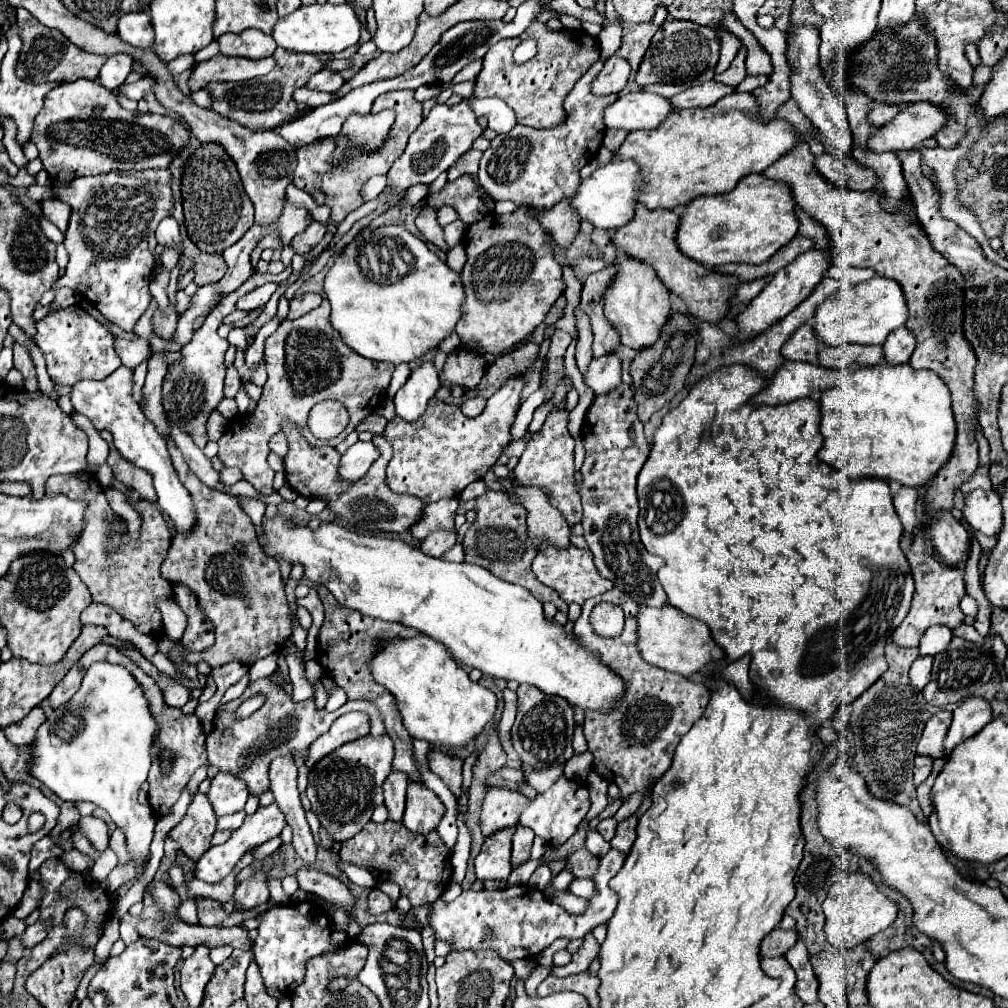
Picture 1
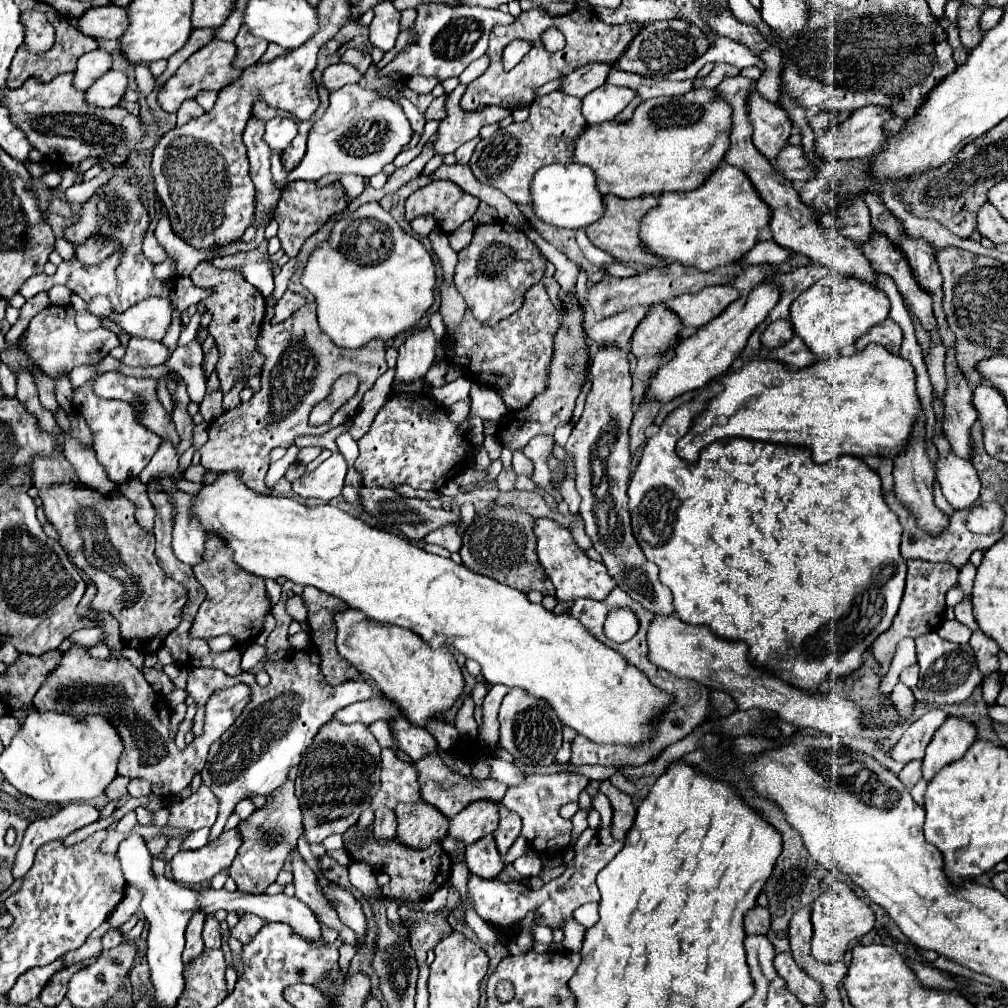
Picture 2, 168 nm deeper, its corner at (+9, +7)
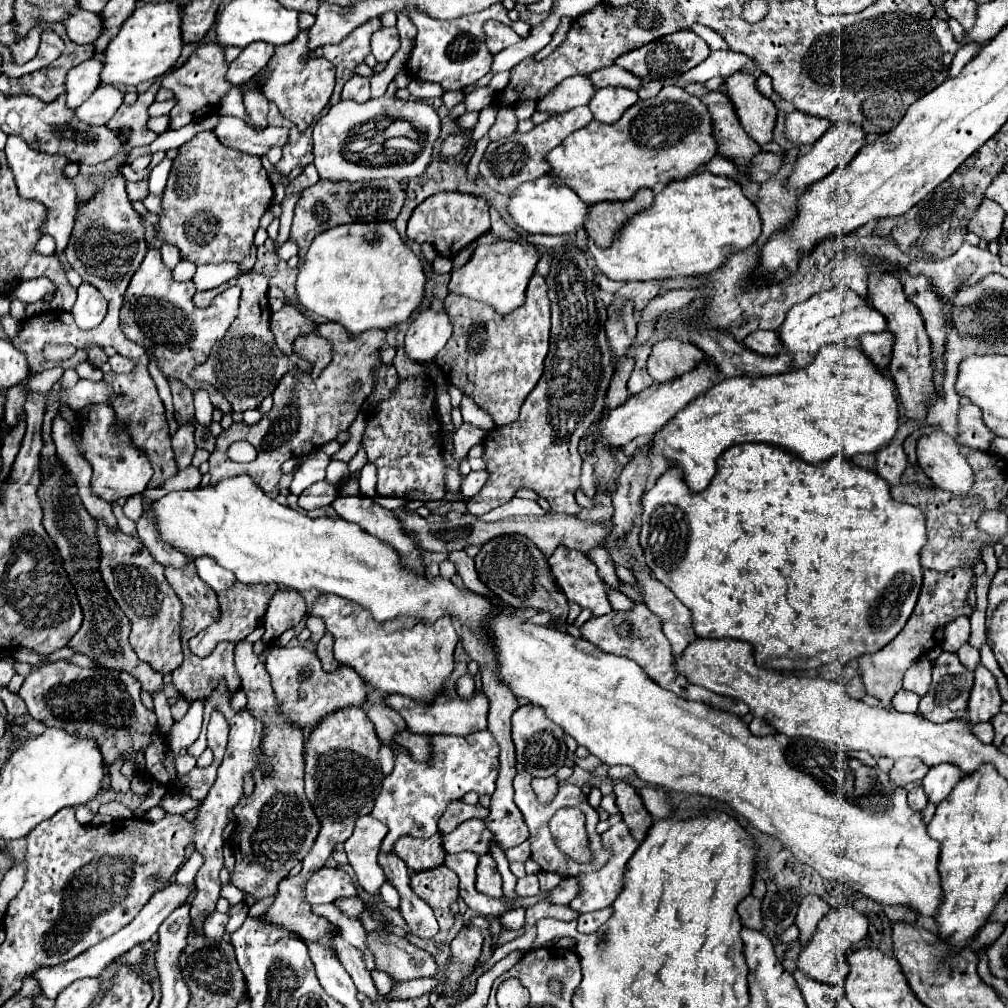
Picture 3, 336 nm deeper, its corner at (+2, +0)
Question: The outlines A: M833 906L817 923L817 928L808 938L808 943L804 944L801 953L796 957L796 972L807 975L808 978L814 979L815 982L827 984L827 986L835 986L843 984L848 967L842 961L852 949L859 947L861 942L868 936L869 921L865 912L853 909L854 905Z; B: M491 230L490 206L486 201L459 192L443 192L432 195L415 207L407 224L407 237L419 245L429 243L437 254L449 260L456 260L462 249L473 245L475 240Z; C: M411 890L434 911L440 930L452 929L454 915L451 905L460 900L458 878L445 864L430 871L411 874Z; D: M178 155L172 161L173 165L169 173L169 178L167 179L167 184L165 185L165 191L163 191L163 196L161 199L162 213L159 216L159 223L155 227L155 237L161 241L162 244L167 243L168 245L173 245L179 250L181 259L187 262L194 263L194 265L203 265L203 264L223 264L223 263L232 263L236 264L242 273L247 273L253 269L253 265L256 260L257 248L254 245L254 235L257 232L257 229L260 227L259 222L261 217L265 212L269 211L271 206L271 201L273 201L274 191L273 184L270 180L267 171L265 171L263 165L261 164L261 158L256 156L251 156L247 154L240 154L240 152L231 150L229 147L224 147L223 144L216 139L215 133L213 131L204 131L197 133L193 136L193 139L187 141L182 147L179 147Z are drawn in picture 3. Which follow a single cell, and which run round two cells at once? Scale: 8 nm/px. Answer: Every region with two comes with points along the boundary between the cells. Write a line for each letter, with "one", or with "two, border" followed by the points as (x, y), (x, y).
A: one
B: one
C: one
D: one

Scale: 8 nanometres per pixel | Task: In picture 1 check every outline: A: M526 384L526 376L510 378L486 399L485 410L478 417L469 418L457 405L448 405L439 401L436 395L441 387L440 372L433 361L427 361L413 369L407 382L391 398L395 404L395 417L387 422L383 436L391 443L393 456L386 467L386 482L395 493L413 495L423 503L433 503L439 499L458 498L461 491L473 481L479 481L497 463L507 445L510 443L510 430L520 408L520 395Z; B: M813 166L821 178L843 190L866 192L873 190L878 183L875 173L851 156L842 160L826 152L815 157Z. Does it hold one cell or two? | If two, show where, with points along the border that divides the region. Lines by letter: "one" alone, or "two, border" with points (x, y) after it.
A: two, border (433, 395), (427, 402), (424, 412), (415, 421), (408, 422), (397, 415)
B: one

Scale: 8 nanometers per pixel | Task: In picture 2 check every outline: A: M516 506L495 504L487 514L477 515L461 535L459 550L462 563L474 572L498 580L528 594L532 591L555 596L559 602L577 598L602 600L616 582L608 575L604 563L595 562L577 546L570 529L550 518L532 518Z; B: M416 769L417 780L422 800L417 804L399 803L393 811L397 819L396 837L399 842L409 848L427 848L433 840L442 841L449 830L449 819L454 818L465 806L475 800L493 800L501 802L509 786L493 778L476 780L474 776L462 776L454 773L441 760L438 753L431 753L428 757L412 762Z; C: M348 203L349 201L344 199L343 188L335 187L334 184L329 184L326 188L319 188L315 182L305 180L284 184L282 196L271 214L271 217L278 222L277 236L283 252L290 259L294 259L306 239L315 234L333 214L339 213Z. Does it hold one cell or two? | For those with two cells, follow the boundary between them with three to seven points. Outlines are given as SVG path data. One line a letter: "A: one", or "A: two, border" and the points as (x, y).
A: two, border (535, 520), (532, 530), (536, 538), (536, 558), (550, 580), (555, 595)
B: two, border (422, 800), (432, 803), (449, 818)
C: one

